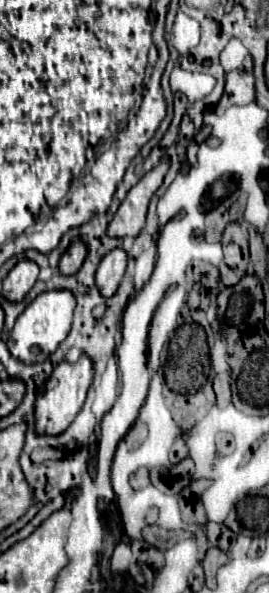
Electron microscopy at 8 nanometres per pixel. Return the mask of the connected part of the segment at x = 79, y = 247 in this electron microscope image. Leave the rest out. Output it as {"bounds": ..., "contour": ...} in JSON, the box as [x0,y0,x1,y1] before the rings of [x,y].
{"bounds":[59,237,87,275],"contour":[[[77,237],[77,239],[69,245],[69,249],[65,251],[65,255],[61,257],[61,261],[59,261],[59,271],[61,271],[63,275],[73,275],[73,273],[77,273],[79,267],[83,265],[85,257],[87,257],[87,243],[85,243],[81,237]]]}

